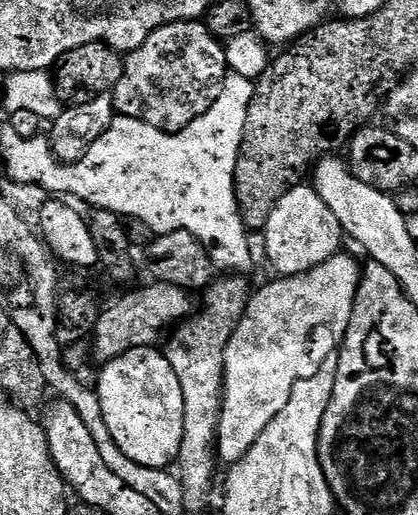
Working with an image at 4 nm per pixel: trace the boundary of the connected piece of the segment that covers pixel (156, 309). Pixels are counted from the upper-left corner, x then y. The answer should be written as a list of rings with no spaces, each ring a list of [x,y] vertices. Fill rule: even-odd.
[[[151,281],[149,285],[143,290],[134,290],[131,294],[124,295],[119,302],[114,302],[111,306],[107,305],[103,309],[92,335],[92,353],[95,363],[111,362],[124,356],[124,352],[141,346],[157,347],[171,327],[191,317],[191,295],[187,291],[163,282]],[[162,333],[164,333],[163,338]]]

